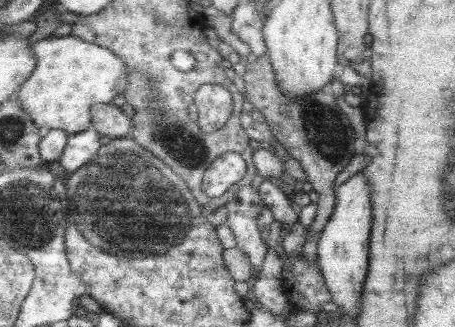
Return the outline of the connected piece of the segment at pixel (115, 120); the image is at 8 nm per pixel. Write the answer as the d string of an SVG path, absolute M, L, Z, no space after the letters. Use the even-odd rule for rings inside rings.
M94 104L91 111L91 125L100 135L125 138L132 131L132 120L115 104Z

